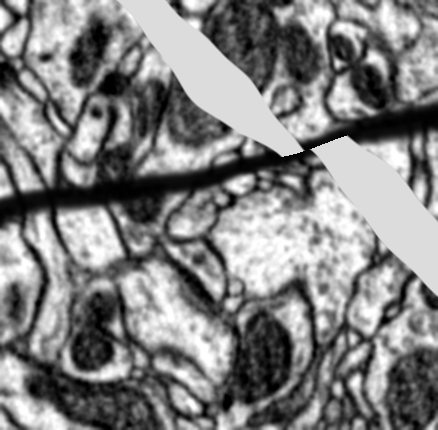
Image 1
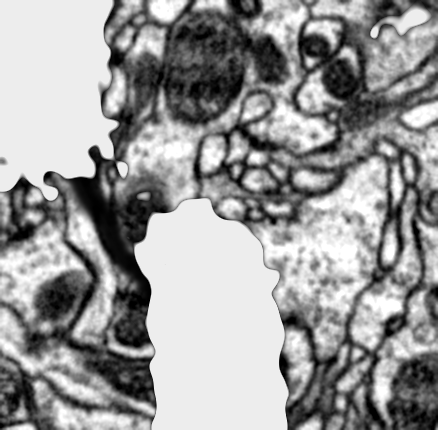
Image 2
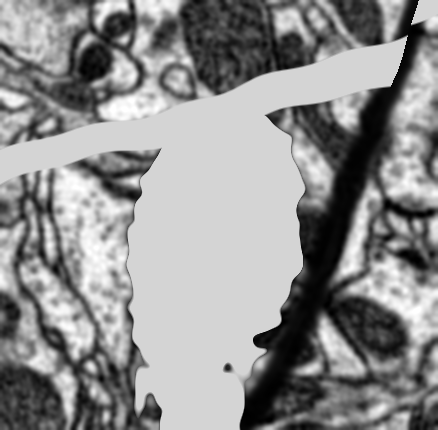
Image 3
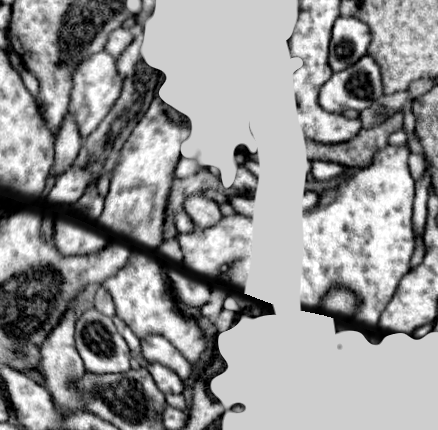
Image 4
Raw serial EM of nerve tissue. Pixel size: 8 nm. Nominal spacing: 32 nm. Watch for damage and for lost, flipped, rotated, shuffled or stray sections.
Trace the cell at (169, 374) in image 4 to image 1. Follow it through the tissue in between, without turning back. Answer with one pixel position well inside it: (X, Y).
(182, 402)

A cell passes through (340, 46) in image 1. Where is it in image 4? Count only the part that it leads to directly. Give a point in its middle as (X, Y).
(350, 40)

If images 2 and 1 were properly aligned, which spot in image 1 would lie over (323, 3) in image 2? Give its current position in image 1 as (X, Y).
(347, 5)

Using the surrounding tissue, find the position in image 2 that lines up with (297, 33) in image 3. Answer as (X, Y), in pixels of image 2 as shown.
(140, 53)

